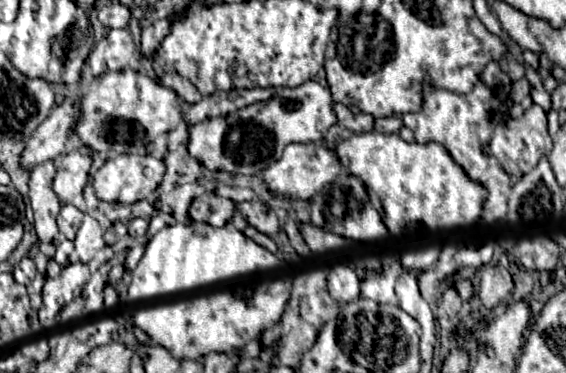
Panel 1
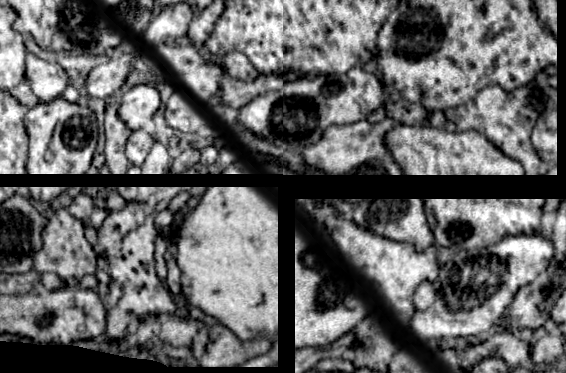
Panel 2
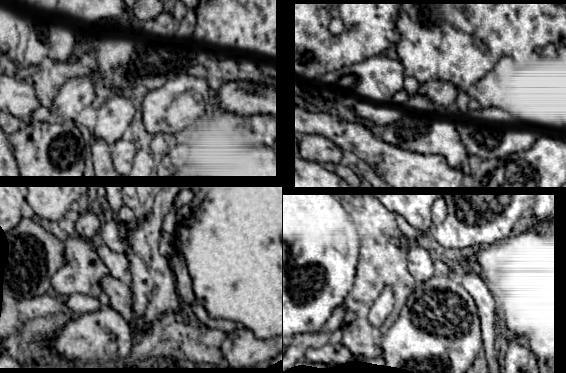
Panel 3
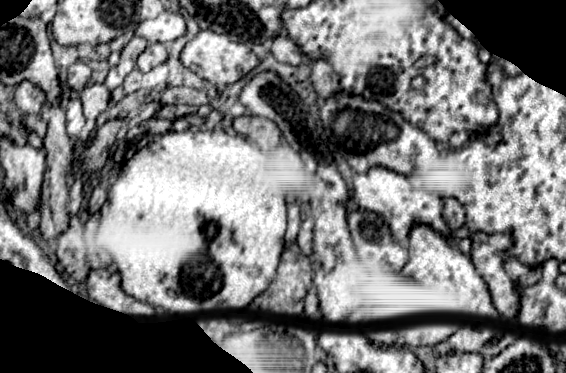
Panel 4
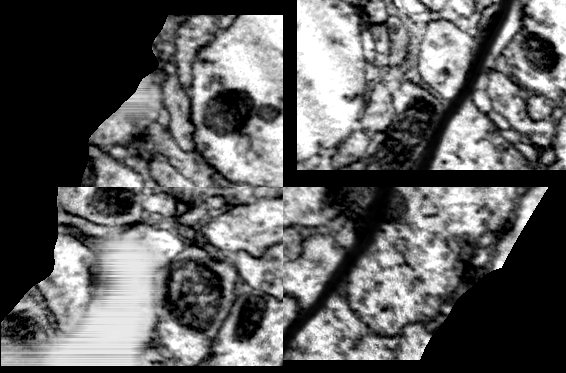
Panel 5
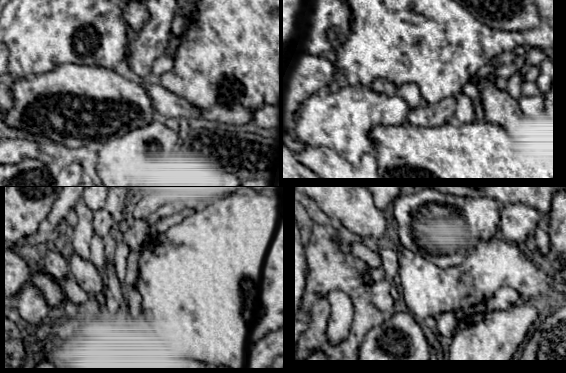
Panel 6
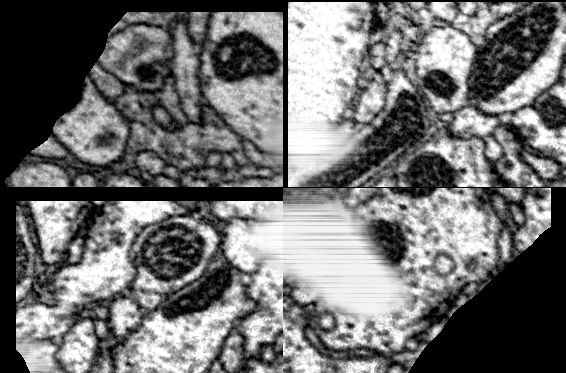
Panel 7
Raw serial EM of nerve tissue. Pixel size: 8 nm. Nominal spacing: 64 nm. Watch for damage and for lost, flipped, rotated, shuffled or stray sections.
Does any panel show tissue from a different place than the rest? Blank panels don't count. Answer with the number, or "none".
none

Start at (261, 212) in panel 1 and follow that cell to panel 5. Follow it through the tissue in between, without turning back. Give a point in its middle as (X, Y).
(351, 149)

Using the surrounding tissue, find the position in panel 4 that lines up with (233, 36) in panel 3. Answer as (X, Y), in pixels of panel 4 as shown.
(349, 33)

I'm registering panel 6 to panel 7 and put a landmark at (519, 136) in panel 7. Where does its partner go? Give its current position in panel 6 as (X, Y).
(128, 54)

